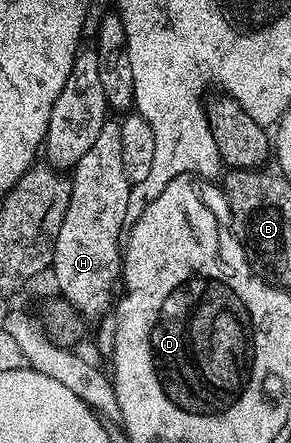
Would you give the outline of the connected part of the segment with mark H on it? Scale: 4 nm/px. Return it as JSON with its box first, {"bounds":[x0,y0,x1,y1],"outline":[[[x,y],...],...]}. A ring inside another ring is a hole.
{"bounds":[50,118,131,318],"outline":[[[108,118],[101,126],[101,134],[97,134],[93,146],[89,146],[85,158],[74,166],[69,210],[65,210],[65,222],[61,222],[61,234],[57,234],[57,246],[50,267],[50,271],[55,272],[58,295],[68,300],[84,318],[102,317],[112,307],[111,291],[114,288],[116,291],[121,276],[121,241],[128,223],[126,210],[130,190],[131,184],[125,178],[125,166],[121,166],[121,126],[118,119]]]}

